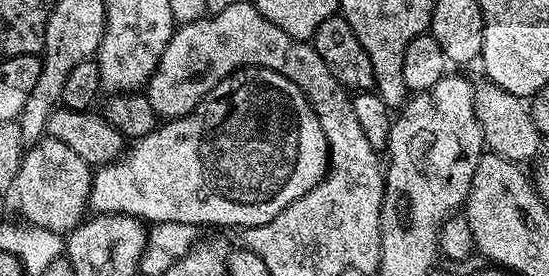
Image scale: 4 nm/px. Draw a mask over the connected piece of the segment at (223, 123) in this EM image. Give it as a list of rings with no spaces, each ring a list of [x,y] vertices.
[[[246,66],[243,70],[235,70],[233,74],[223,78],[189,114],[157,125],[156,129],[144,138],[135,139],[115,162],[107,162],[106,165],[99,167],[92,176],[88,210],[96,214],[129,214],[130,217],[139,218],[148,224],[177,222],[178,224],[190,224],[197,228],[203,228],[204,225],[240,226],[239,228],[261,226],[274,220],[274,216],[278,216],[282,208],[306,196],[310,188],[314,188],[323,180],[327,171],[328,141],[322,132],[322,124],[318,124],[318,116],[312,111],[312,105],[306,100],[303,92],[293,82],[286,80],[286,76],[278,72],[261,66]]]

